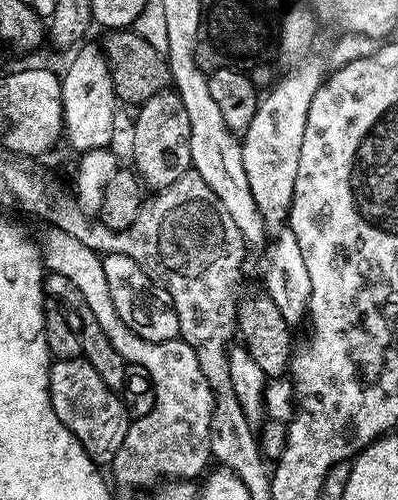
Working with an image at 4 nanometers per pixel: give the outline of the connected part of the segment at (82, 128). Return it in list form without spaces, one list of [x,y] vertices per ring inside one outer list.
[[[83,47],[75,52],[77,55],[72,59],[72,67],[76,71],[92,71],[92,87],[84,79],[76,79],[73,83],[67,77],[60,80],[64,106],[64,135],[72,142],[76,153],[94,150],[96,147],[108,147],[112,143],[110,141],[116,131],[116,107],[118,108],[116,90],[101,48]]]

